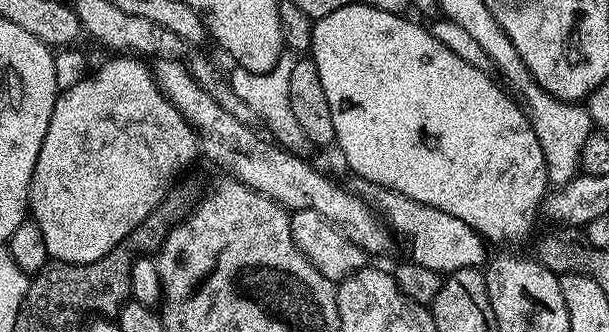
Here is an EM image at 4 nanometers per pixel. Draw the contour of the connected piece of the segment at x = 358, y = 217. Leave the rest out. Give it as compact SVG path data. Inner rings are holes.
M155 59L154 77L156 85L168 97L170 104L174 104L178 112L182 112L182 116L196 131L203 157L205 154L214 165L221 166L225 175L237 178L242 184L254 188L254 192L262 192L262 196L270 196L270 200L274 200L289 212L318 212L318 216L334 224L334 228L338 228L342 236L362 247L365 255L384 254L391 248L394 234L386 228L372 206L353 193L347 185L339 186L334 179L327 178L320 170L315 170L304 156L285 150L263 133L255 134L251 125L235 119L213 96L203 90L183 61Z

